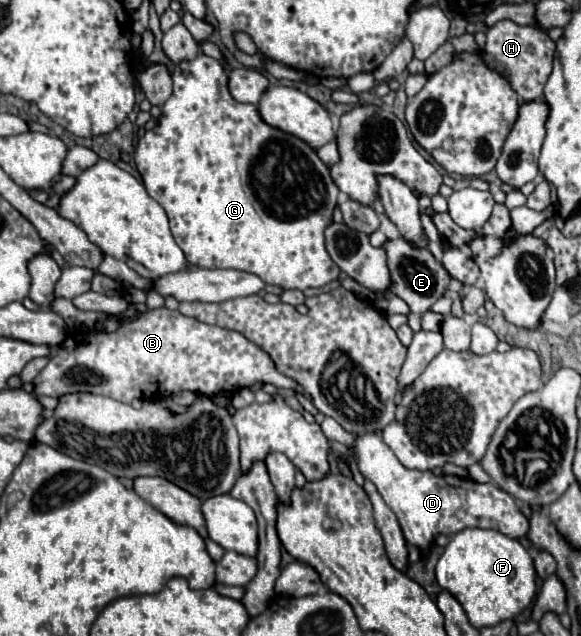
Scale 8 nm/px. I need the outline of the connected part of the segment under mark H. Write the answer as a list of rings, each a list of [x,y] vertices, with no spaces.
[[[502,20],[494,24],[486,32],[486,46],[482,50],[482,60],[488,68],[496,70],[516,90],[520,100],[538,100],[542,98],[544,84],[552,72],[552,60],[554,60],[554,42],[548,38],[546,32],[534,26],[518,26],[510,20]]]

